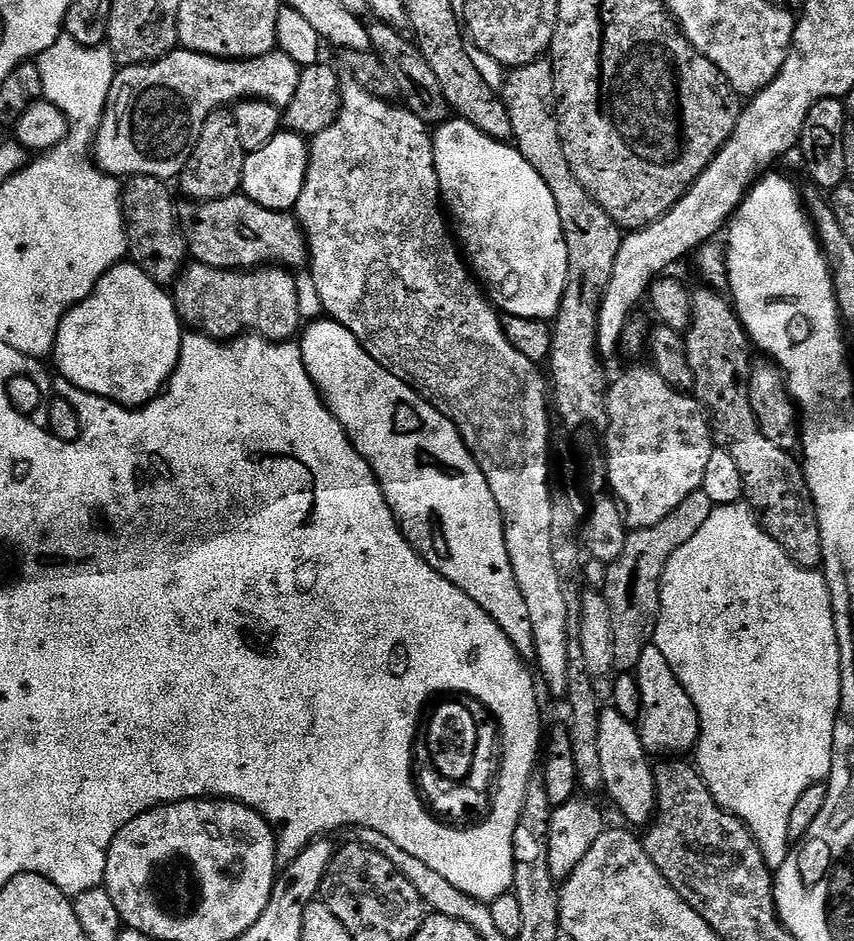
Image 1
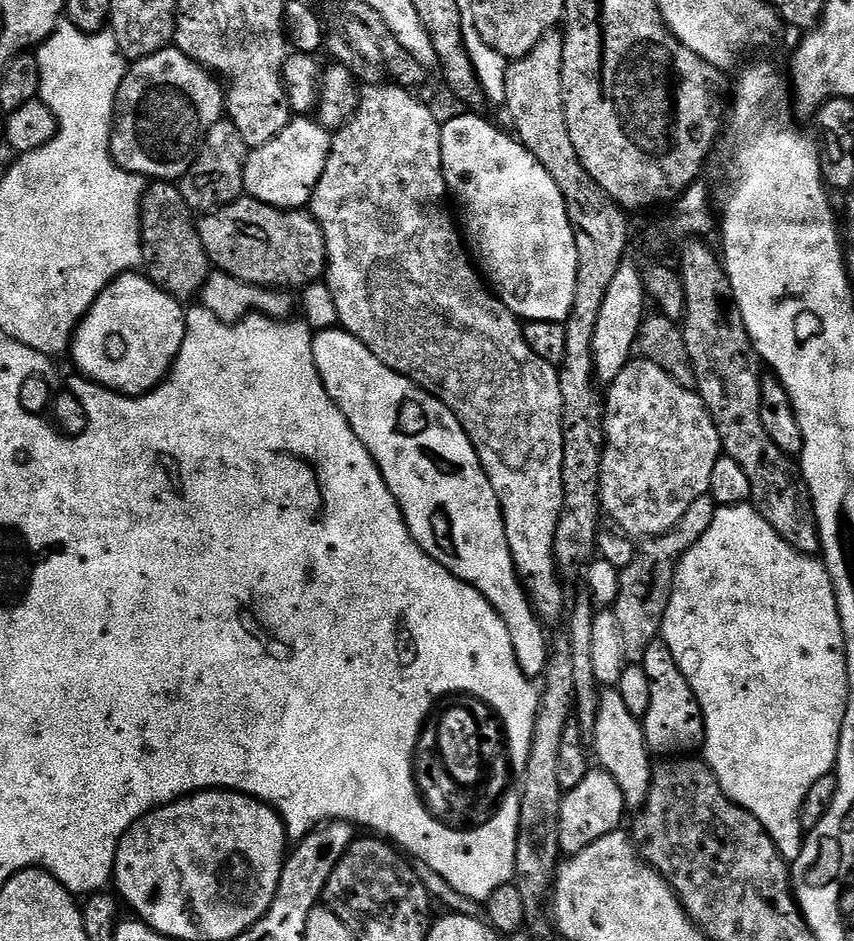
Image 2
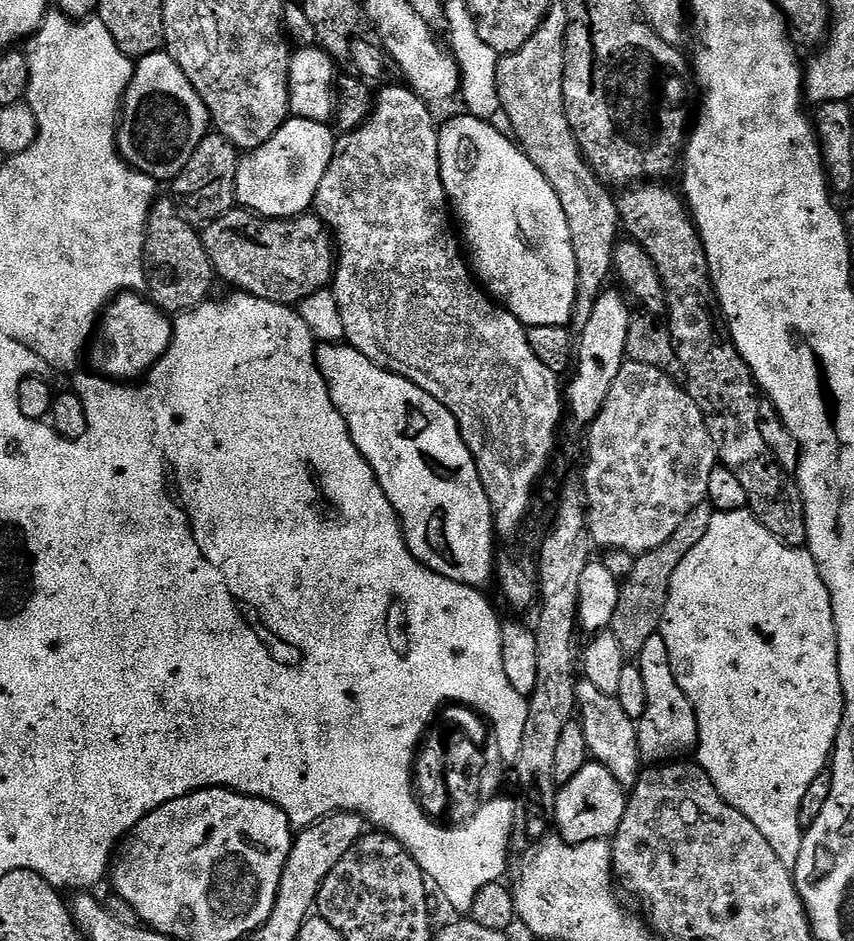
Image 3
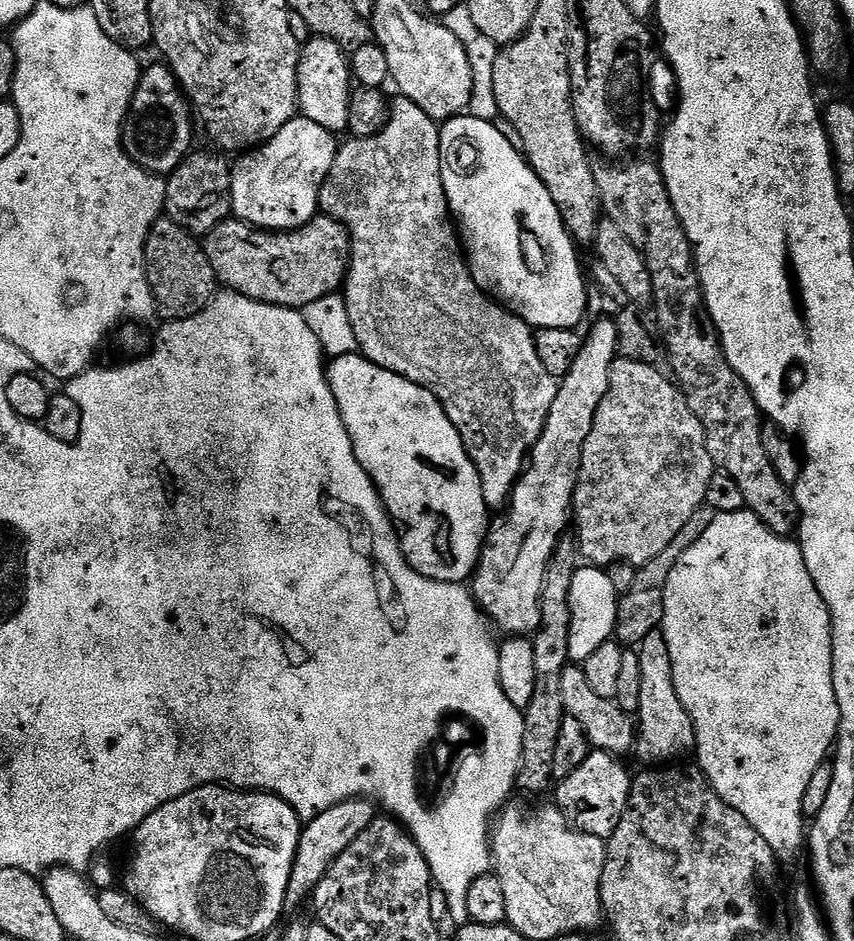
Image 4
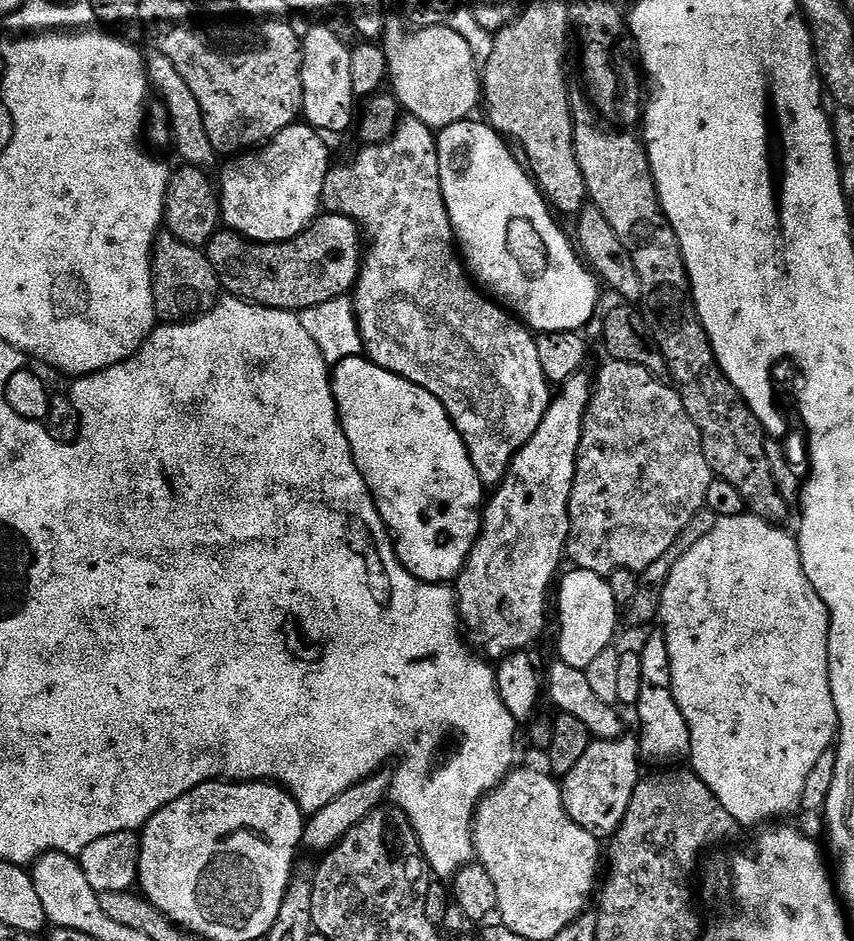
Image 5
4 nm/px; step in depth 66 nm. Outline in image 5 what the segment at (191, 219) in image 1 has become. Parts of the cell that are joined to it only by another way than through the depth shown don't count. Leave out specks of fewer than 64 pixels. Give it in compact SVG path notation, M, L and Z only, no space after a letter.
M321 214L313 220L312 224L300 236L295 236L293 240L278 242L277 244L255 244L236 232L220 230L215 233L206 245L206 255L209 262L214 266L216 277L220 279L220 287L229 297L247 300L249 304L260 304L263 308L277 308L287 312L299 313L310 306L322 306L322 302L330 302L339 296L347 296L356 287L356 280L360 277L360 266L362 263L362 233L349 216L337 216L335 214Z

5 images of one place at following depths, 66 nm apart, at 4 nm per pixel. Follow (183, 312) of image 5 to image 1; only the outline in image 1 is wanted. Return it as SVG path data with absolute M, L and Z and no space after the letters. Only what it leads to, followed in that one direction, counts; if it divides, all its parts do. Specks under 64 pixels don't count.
M134 176L123 185L122 203L131 263L137 264L146 274L150 274L154 282L172 286L184 271L190 253L180 225L178 200L172 197L168 188L171 187L165 181L153 176Z

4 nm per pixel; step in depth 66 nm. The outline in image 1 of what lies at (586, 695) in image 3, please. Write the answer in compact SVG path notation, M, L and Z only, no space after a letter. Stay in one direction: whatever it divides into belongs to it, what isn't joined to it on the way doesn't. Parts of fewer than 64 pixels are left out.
M614 706L605 707L600 713L598 756L602 758L603 791L608 792L617 810L632 824L651 825L656 814L654 764L649 752L643 748L639 727Z

